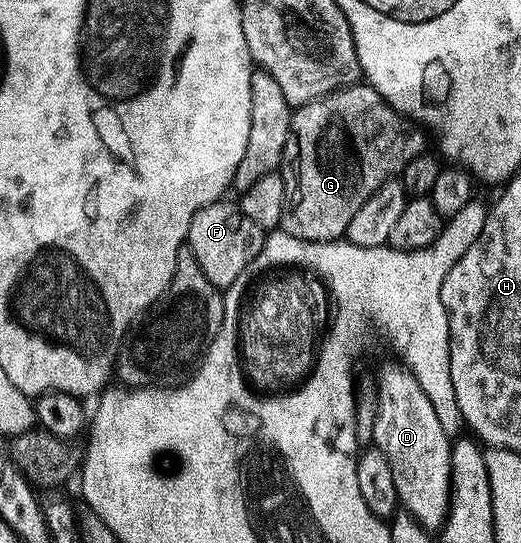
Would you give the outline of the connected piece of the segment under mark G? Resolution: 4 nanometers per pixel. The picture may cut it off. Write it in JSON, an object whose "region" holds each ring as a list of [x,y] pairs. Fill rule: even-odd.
{"region":[[[367,83],[344,85],[325,97],[296,106],[289,119],[289,138],[283,151],[281,178],[285,180],[285,210],[280,228],[304,241],[336,241],[345,237],[347,223],[383,183],[394,180],[419,154],[426,152],[426,130],[401,116]]]}

